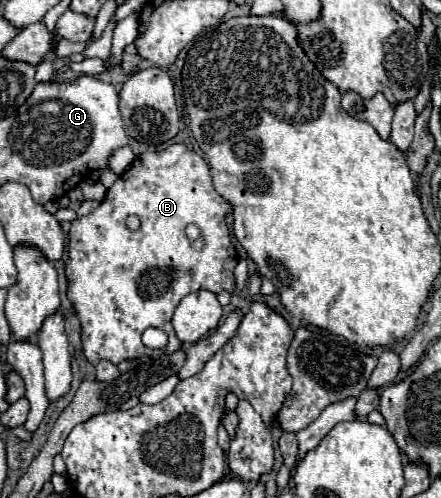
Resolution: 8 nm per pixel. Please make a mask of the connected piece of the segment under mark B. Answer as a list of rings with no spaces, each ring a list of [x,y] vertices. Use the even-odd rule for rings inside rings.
[[[175,143],[163,151],[146,151],[139,155],[131,167],[107,189],[101,205],[93,213],[71,223],[69,261],[65,265],[65,273],[69,277],[67,297],[81,321],[83,353],[91,365],[97,365],[101,359],[121,363],[141,355],[155,355],[153,349],[147,349],[141,343],[141,335],[147,327],[155,327],[167,333],[169,343],[163,353],[169,355],[177,351],[181,343],[171,327],[171,317],[179,301],[199,289],[207,289],[211,293],[237,291],[233,275],[237,265],[237,251],[231,243],[229,227],[225,221],[231,211],[231,203],[223,199],[211,185],[211,169],[207,161],[195,149]],[[129,215],[141,217],[139,231],[127,229],[125,219]],[[191,223],[201,229],[203,249],[195,249],[185,235],[185,227]]]

